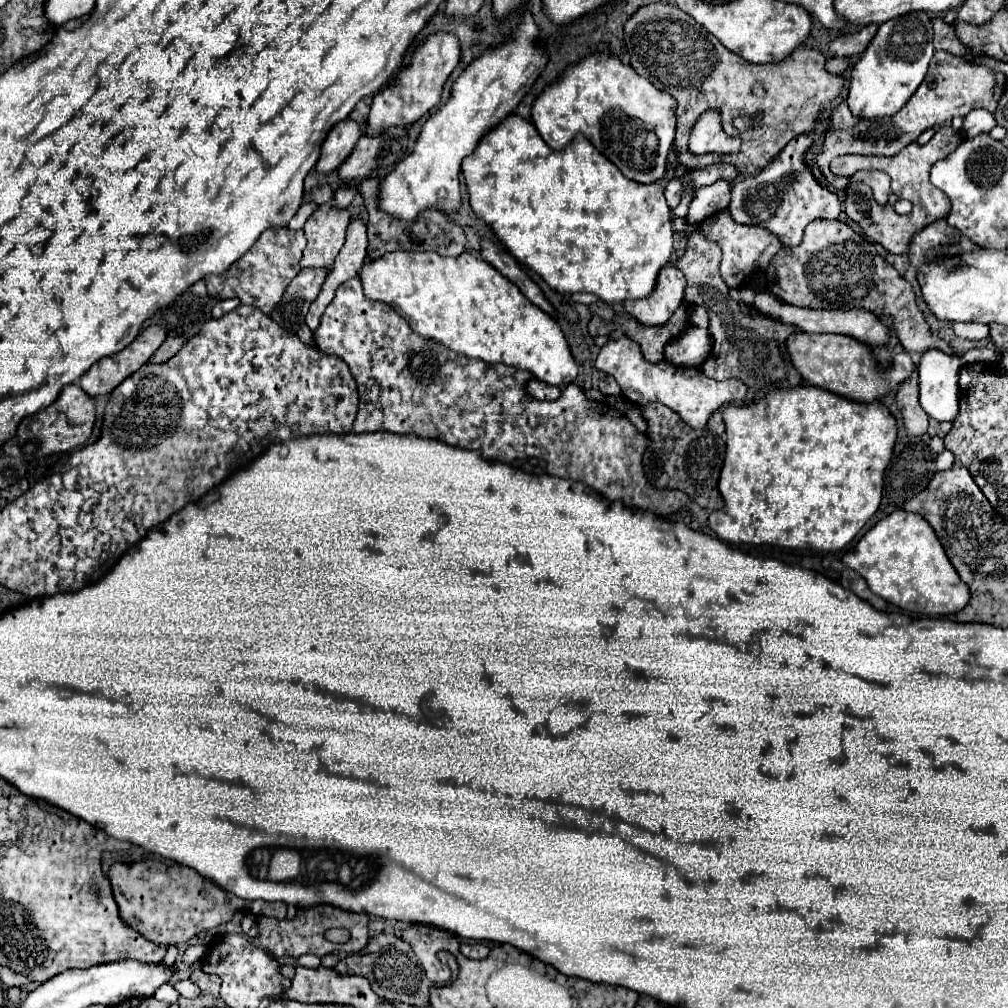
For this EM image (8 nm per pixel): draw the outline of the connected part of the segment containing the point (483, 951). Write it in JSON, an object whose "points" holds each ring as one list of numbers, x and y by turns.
{"points":[[464,941,460,945,460,953,468,959,484,959,484,957,488,957,488,951,490,949,488,949,486,943,468,943,468,941]]}

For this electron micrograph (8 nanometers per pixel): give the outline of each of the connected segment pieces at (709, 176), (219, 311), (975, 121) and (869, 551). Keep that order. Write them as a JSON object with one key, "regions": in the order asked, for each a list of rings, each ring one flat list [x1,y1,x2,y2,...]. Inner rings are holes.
{"regions":[[[712,163,712,165,704,167,704,169,690,171,690,177,692,177,694,187,712,185,712,183,716,183,718,179,724,179,724,181,732,183,732,181,738,177,738,169,736,169,736,165,732,165,732,163]],[[236,297,234,299,226,299,226,301,218,301,214,305,214,309,212,309,212,317,222,317,222,315,226,315,228,311,232,311,238,305,240,305,240,301]],[[974,109,974,111,970,111,964,117,962,131,964,131,966,139,972,139,972,137,976,137,980,133,988,133,994,125,996,125,996,121,994,121,990,111,986,111,986,109]],[[894,511,880,519,852,551,842,557,850,569,860,573,870,591,912,613,950,615,966,607,970,599,968,585,954,573,934,529,918,513]]]}

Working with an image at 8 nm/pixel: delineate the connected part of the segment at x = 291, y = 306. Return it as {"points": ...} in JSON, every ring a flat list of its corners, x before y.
{"points":[[302,269,294,277,294,281,290,281,288,289,282,295,282,301,274,307,270,317,286,331,296,333,298,327,304,325,308,307,318,297,326,277,328,277,326,269]]}

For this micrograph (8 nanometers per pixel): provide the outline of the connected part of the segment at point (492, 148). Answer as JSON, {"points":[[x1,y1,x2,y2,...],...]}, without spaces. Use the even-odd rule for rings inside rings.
{"points":[[512,113,510,117,506,117,506,121,498,123,496,129,490,129,490,133,486,133,482,137,476,151,462,161,462,173,464,173,466,185,468,185,470,205,476,211,476,215,482,217,492,227,492,231,498,235,498,239,510,249,510,253,520,263,534,269,550,287,554,287,560,293,588,291,588,293,596,293,606,303,624,303,628,299,644,299,654,291,658,271,668,263,668,259,672,255,672,217,670,217,672,209,664,201,664,187,660,183,644,185,644,183,636,183,636,181,626,179,618,171,618,167,612,165,602,153,598,153,594,149,594,145,584,135,574,137,574,141,570,145,566,145,566,149,554,151,544,143,544,139,538,135,538,131,534,129,532,123,528,123,520,115]]}

